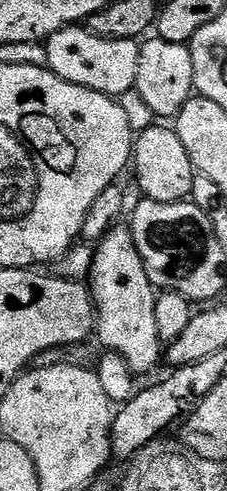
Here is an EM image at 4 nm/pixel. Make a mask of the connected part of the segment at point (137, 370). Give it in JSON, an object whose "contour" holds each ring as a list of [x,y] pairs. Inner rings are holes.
{"contour":[[[112,225],[94,247],[89,289],[95,303],[94,337],[104,351],[121,356],[132,375],[147,374],[161,362],[161,343],[153,320],[157,291],[143,267],[126,225]]]}

